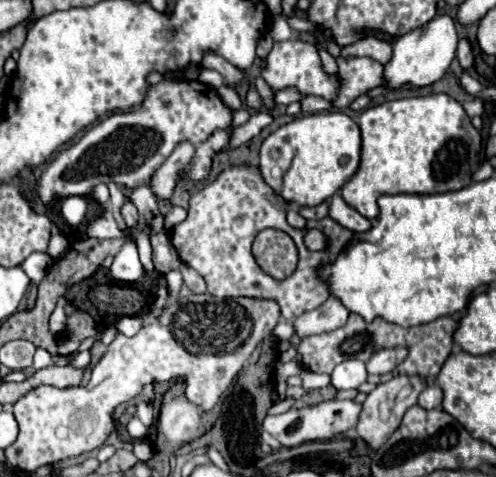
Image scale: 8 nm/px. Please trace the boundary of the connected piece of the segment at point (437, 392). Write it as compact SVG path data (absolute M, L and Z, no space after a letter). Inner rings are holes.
M430 383L418 399L418 405L424 409L438 409L442 405L442 389L436 383Z

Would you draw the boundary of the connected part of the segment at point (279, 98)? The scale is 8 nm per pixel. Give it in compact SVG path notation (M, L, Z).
M284 89L284 91L276 91L276 103L278 105L288 105L292 101L300 101L302 95L296 89Z

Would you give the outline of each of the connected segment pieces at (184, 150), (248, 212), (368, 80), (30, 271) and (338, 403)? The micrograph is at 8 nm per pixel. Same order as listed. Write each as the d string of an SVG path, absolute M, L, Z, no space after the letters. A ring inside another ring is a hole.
M184 141L158 167L158 171L152 175L152 179L148 183L150 191L154 193L154 197L158 201L172 197L172 193L176 189L176 183L178 183L178 177L180 177L180 171L184 171L184 167L188 167L188 163L192 163L192 157L194 157L194 145Z
M234 165L224 169L214 181L206 183L200 191L190 197L188 217L184 223L176 225L170 233L170 241L178 251L178 257L184 265L192 267L208 285L208 293L216 297L258 297L258 299L276 299L282 309L282 317L294 321L306 311L312 311L330 297L328 285L318 279L318 267L332 263L336 255L352 241L354 233L324 217L320 221L308 221L308 229L320 229L330 239L330 247L326 251L300 255L300 263L296 269L296 279L274 281L262 269L258 269L250 247L258 231L274 227L282 229L290 235L290 225L286 221L288 203L282 199L274 199L274 189L268 187L258 167L252 165ZM252 225L252 231L242 237L242 227Z
M338 55L338 73L342 79L342 87L338 97L332 101L336 109L346 109L358 95L386 83L384 65L370 57Z
M32 253L32 255L28 255L28 259L24 259L24 263L20 263L20 267L32 279L32 283L38 285L42 281L42 277L46 275L50 263L52 263L52 259L46 257L44 253Z
M330 399L330 401L322 401L318 405L290 409L280 415L268 415L264 421L264 429L274 439L278 439L284 447L296 447L296 445L308 443L308 441L330 441L336 435L344 435L344 433L352 431L358 423L360 411L362 411L362 405L356 403L354 399Z

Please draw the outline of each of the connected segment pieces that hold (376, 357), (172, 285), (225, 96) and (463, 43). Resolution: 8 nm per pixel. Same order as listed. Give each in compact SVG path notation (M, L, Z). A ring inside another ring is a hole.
M398 347L398 349L380 349L366 363L368 373L374 373L374 375L390 373L390 371L394 371L406 359L406 355L408 355L408 351L404 347Z
M174 269L165 275L167 287L172 297L176 297L183 285L183 277L179 269Z
M222 85L220 89L218 89L218 95L220 95L220 99L232 109L232 111L236 111L236 109L240 109L244 103L242 103L242 99L238 97L238 93L236 93L236 89L232 89L232 87L226 87L226 85Z
M462 37L460 43L458 43L458 61L460 61L460 65L462 65L464 69L468 69L468 67L474 63L472 45L470 45L470 41L468 41L466 37Z

